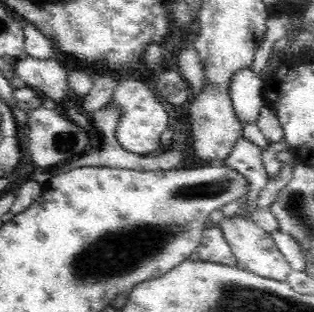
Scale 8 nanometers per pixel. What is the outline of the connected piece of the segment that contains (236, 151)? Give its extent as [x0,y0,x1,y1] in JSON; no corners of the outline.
[224,137,269,211]

